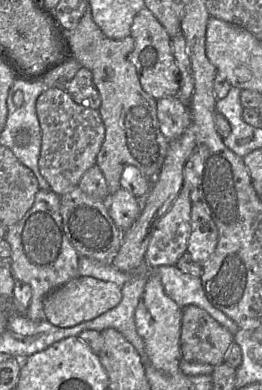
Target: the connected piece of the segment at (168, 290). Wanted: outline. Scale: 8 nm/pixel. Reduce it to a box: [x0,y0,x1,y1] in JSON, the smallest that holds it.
[155,266,239,336]

